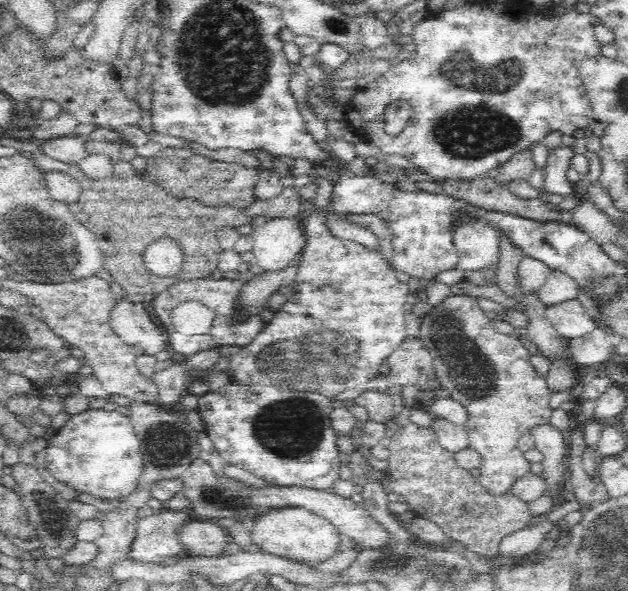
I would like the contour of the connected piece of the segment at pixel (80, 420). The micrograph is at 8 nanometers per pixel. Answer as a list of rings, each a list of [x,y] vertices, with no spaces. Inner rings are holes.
[[[86,410],[72,415],[49,442],[46,470],[77,492],[86,492],[96,498],[122,498],[133,490],[142,474],[143,461],[140,442],[128,416],[108,410]]]

